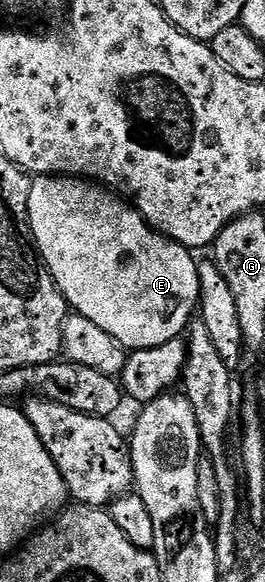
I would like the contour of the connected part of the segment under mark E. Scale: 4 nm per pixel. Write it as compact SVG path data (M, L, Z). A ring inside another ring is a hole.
M36 176L32 178L32 187L30 188L30 204L28 205L28 222L32 226L32 236L36 244L36 249L40 251L41 259L52 278L58 284L62 296L68 301L69 307L75 313L86 316L86 320L94 320L102 332L114 336L125 351L145 350L146 348L158 348L158 344L166 344L170 340L181 337L187 331L194 315L198 310L200 300L200 281L196 271L198 262L193 251L188 247L173 242L164 234L159 234L153 230L144 217L139 214L125 199L117 196L113 191L83 178L70 178L67 176Z

